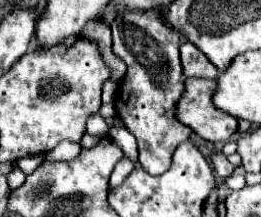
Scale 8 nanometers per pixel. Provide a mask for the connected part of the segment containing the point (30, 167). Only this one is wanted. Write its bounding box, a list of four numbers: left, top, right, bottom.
[17,154,45,175]

